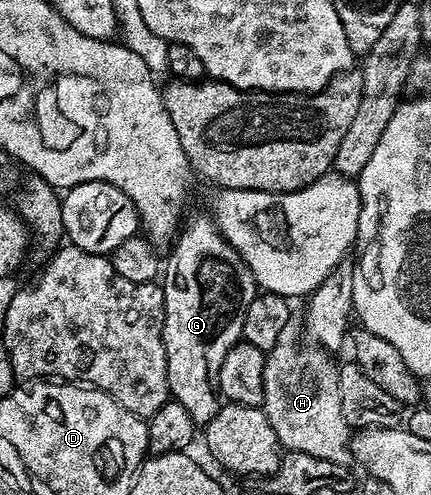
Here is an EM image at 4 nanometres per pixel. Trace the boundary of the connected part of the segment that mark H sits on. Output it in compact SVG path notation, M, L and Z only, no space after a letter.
M290 321L282 337L267 352L262 375L264 412L281 448L310 453L322 461L347 464L352 459L350 428L342 417L342 397L338 393L340 367L323 347L300 344L301 328Z

